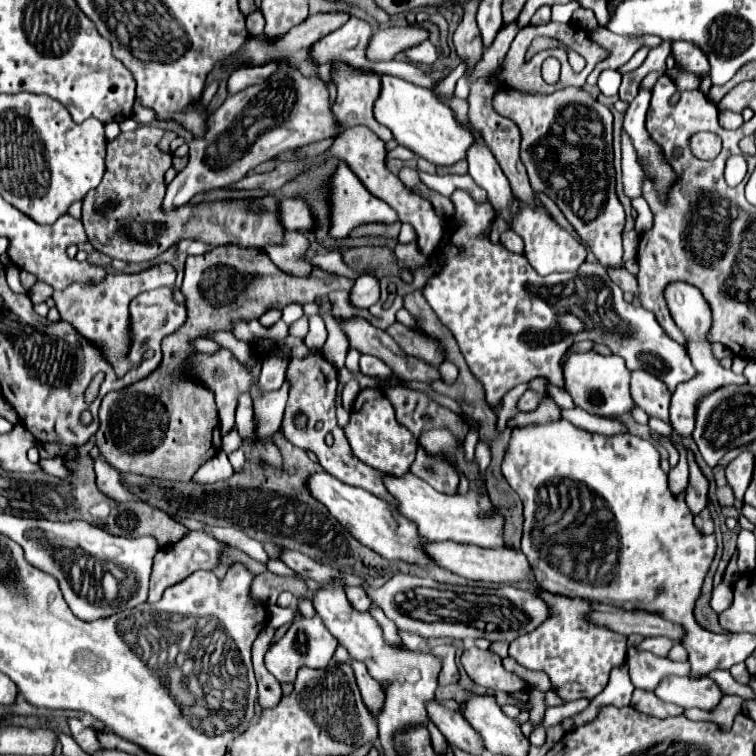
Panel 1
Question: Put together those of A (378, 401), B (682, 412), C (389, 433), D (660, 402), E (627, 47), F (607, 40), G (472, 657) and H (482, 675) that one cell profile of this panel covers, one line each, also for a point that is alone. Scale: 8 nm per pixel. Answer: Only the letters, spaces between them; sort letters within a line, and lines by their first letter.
A C
B
D
E F
G H

